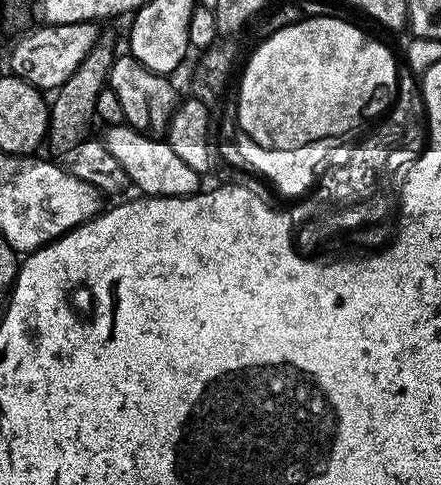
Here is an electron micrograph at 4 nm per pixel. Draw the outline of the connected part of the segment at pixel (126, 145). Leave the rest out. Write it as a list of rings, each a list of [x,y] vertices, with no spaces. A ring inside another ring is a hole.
[[[112,126],[103,133],[104,145],[118,158],[122,170],[126,170],[131,187],[145,196],[193,196],[201,191],[201,173],[186,166],[174,150],[170,150],[167,139],[153,138],[151,135],[136,132],[127,126]]]

